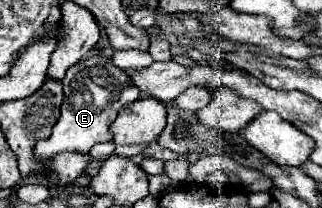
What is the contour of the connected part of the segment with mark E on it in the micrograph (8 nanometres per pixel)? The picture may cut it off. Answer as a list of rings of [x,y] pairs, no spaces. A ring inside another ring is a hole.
[[[94,54],[94,56],[86,58],[86,60],[80,60],[74,68],[70,68],[66,72],[62,84],[64,84],[64,102],[62,102],[60,118],[54,124],[50,138],[36,142],[34,156],[38,160],[50,160],[50,158],[54,158],[54,156],[58,156],[62,152],[86,154],[86,152],[90,152],[90,148],[94,144],[112,140],[110,124],[114,122],[120,106],[124,106],[128,102],[134,102],[140,96],[138,90],[134,90],[130,86],[130,82],[126,82],[126,74],[122,74],[122,70],[116,68],[110,58],[100,56],[100,54]],[[90,86],[106,86],[104,104],[94,98]],[[108,88],[112,88],[112,92]]]

